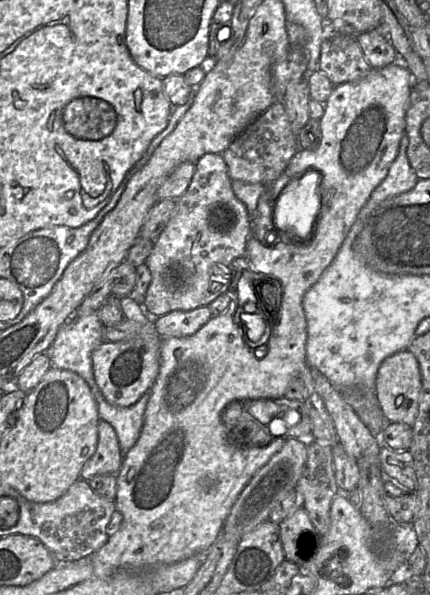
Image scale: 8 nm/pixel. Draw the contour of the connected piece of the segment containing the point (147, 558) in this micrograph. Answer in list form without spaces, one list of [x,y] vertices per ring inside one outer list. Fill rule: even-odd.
[[[400,62],[387,65],[380,69],[371,69],[370,72],[362,79],[354,82],[347,82],[337,86],[334,86],[330,96],[324,104],[324,114],[320,118],[320,129],[321,129],[321,142],[316,149],[313,150],[302,150],[299,149],[296,154],[292,157],[283,173],[275,180],[272,184],[266,186],[270,194],[272,202],[275,202],[279,195],[285,190],[289,183],[304,174],[309,170],[316,170],[320,174],[320,184],[323,195],[323,206],[321,210],[320,221],[317,229],[316,236],[309,242],[299,243],[291,242],[279,242],[273,246],[262,245],[255,236],[251,236],[247,240],[246,251],[244,257],[247,259],[250,267],[259,273],[264,274],[270,278],[275,278],[279,285],[277,290],[270,284],[265,284],[262,289],[262,300],[266,308],[266,318],[269,320],[269,324],[265,325],[265,331],[260,341],[250,341],[246,334],[242,332],[242,329],[235,323],[235,312],[237,310],[237,302],[230,302],[228,308],[218,317],[212,317],[203,327],[201,327],[195,334],[188,337],[178,338],[162,338],[161,343],[161,354],[160,354],[160,366],[159,372],[155,382],[153,383],[149,391],[149,400],[146,405],[144,413],[143,427],[137,440],[136,444],[129,450],[125,455],[121,468],[116,474],[117,476],[117,493],[115,498],[116,511],[121,514],[121,526],[115,533],[111,533],[105,545],[95,552],[90,558],[93,564],[94,572],[98,577],[107,577],[114,571],[119,569],[133,569],[140,570],[156,565],[169,565],[174,564],[196,555],[204,555],[215,543],[221,531],[223,530],[225,521],[241,492],[245,486],[249,483],[252,477],[277,453],[279,452],[286,442],[285,437],[275,437],[266,445],[258,445],[251,447],[237,447],[232,444],[227,438],[226,432],[226,421],[228,415],[231,415],[230,419],[239,420],[241,417],[246,416],[244,413],[240,413],[241,407],[238,407],[240,402],[245,405],[247,402],[254,400],[277,400],[285,395],[286,389],[290,382],[299,378],[299,374],[306,362],[306,339],[307,339],[307,323],[303,310],[303,298],[305,293],[312,287],[317,280],[320,278],[322,273],[331,264],[334,257],[336,256],[339,248],[341,247],[345,237],[347,236],[350,228],[355,223],[357,216],[361,209],[366,204],[372,192],[386,177],[388,170],[395,160],[401,138],[405,135],[405,115],[409,105],[410,91],[413,84],[413,78],[409,70]]]

